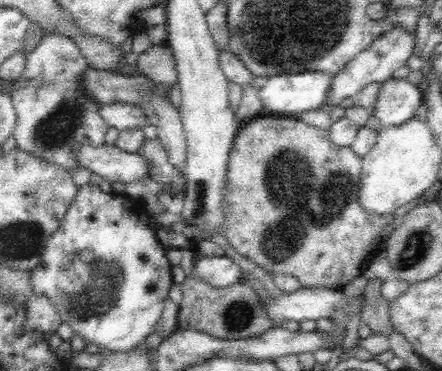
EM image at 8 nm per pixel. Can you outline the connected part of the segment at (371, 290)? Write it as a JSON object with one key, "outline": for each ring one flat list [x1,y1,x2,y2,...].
{"outline":[[371,278,367,280,367,285,363,295,366,296,366,306,361,310,361,324,367,324,372,333,388,336,394,331,389,315,389,302,382,298,382,279]]}

